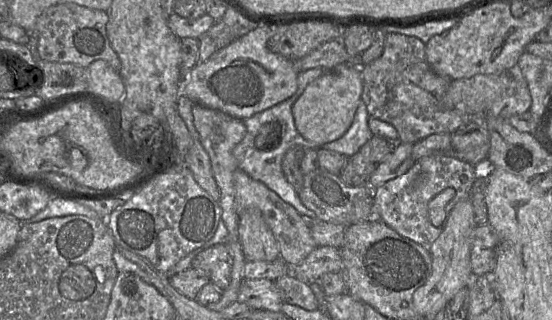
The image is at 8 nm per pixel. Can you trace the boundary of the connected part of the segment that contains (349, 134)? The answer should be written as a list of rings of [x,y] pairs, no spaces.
[[[361,100],[356,110],[353,122],[346,133],[332,142],[326,143],[323,148],[336,151],[350,157],[370,139],[373,134],[368,127],[370,115],[365,103]]]

